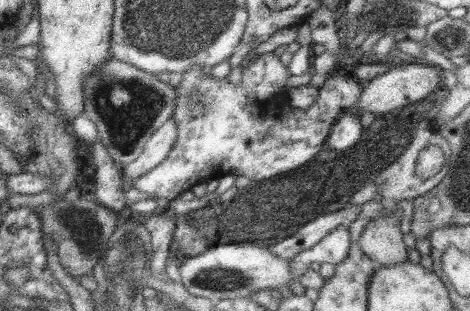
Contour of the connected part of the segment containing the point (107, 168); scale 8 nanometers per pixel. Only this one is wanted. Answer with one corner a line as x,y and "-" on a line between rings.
99,139
92,146
92,162
96,167
96,198
100,204
119,213
128,201
124,195
126,190
121,167
110,158

